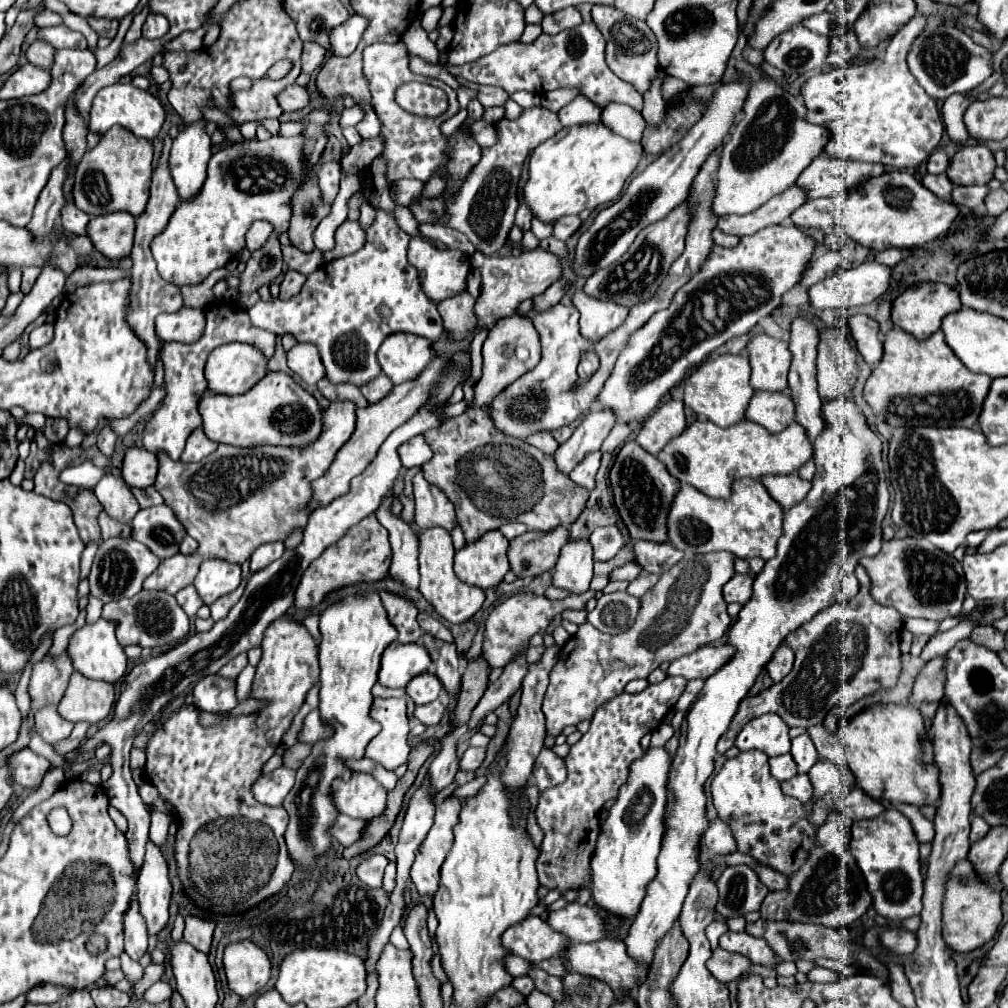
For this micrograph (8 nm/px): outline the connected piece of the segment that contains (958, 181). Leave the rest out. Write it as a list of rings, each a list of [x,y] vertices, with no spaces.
[[[984,143],[964,145],[952,159],[946,171],[954,185],[988,185],[994,179],[996,161]]]

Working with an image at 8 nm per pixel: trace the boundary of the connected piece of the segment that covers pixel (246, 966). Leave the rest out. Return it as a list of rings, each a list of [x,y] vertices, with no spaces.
[[[250,941],[232,943],[224,951],[224,971],[228,987],[246,1001],[268,983],[270,959]]]

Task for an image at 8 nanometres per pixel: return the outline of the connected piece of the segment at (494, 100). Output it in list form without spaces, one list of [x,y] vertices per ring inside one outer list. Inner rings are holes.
[[[455,77],[456,80],[465,87],[478,91],[478,101],[484,107],[504,107],[508,101],[508,95],[502,89],[494,89],[494,87],[482,87],[476,83],[469,82],[462,77]]]

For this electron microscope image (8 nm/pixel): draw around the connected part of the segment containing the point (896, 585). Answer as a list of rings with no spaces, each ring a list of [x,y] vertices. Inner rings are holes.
[[[890,539],[882,543],[882,549],[874,557],[860,559],[866,573],[872,579],[870,593],[876,603],[894,607],[906,617],[922,617],[932,621],[942,621],[946,617],[954,617],[962,609],[962,601],[966,597],[966,579],[960,561],[956,561],[950,553],[942,553],[928,545],[928,551],[914,549],[910,539]]]

